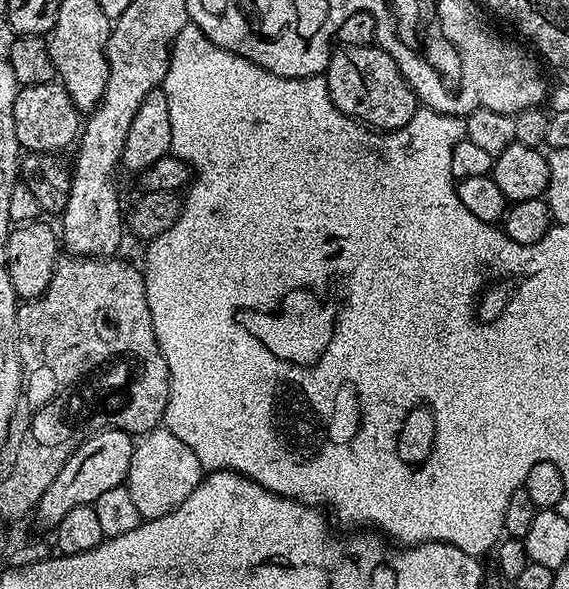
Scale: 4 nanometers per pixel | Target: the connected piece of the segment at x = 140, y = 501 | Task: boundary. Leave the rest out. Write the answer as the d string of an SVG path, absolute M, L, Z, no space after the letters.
M165 426L156 427L136 440L127 486L142 520L158 519L171 513L201 484L203 468L199 457L175 437Z

